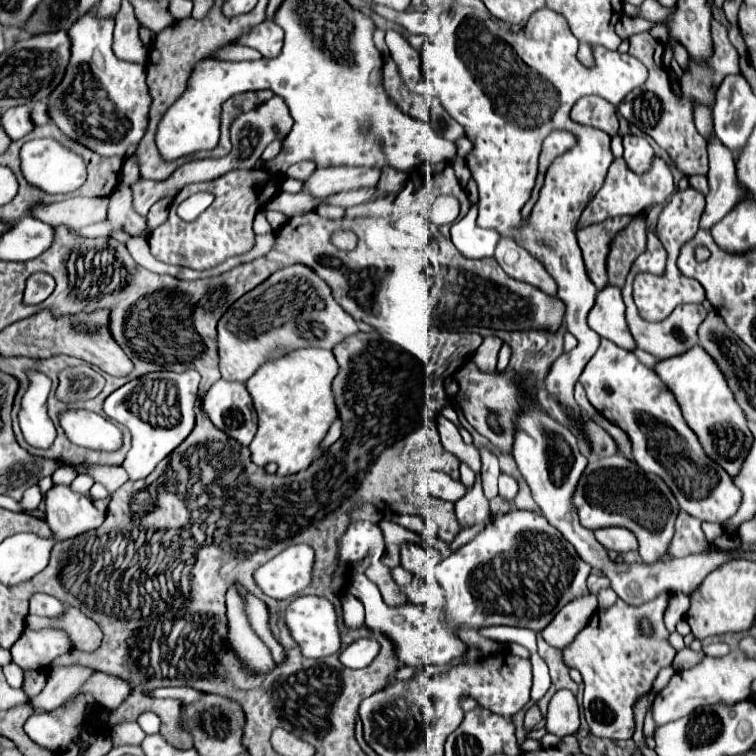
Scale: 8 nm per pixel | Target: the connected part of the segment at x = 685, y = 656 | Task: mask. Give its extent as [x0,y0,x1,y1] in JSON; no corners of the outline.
[673,649,705,669]

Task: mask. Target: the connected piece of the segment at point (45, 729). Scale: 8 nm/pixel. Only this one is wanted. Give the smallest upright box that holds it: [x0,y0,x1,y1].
[25,693,93,751]

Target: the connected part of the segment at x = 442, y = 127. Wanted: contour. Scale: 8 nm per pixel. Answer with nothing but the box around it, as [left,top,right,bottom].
[431,99,465,141]

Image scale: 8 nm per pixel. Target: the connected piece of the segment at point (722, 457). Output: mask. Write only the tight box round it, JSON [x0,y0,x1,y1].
[655,345,753,477]

